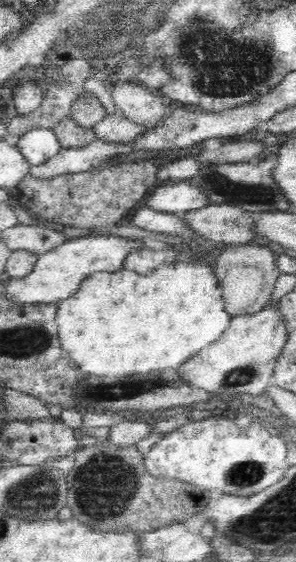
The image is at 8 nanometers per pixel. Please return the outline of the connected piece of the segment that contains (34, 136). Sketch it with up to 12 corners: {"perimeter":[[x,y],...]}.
{"perimeter":[[32,128],[17,145],[33,165],[63,148],[51,128]]}

